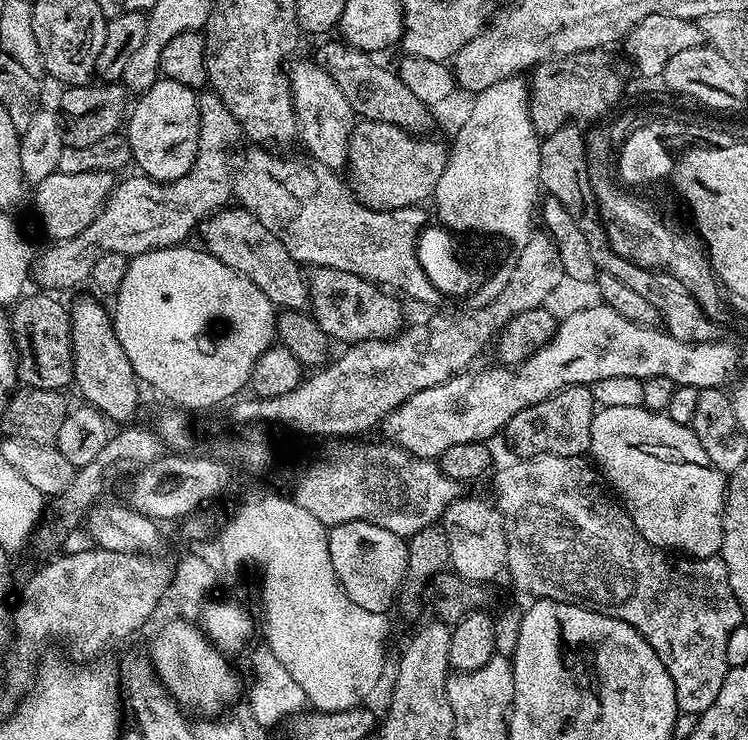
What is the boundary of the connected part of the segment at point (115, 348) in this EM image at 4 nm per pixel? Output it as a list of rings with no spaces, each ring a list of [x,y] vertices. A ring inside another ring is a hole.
[[[80,300],[76,305],[71,305],[70,338],[74,362],[72,379],[74,388],[84,395],[83,403],[87,407],[97,408],[105,421],[112,423],[113,420],[116,426],[135,421],[136,411],[140,408],[142,385],[136,379],[134,366],[130,366],[126,350],[122,350],[122,342],[118,342],[118,334],[114,334],[111,311],[92,300]]]

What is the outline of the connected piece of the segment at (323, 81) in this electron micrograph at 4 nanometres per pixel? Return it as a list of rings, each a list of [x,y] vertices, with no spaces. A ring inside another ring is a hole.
[[[315,59],[312,60],[300,60],[290,68],[298,140],[308,147],[307,155],[311,159],[322,162],[322,166],[327,168],[340,170],[348,163],[348,143],[358,117],[350,102],[343,97],[342,90],[338,90],[334,78],[330,78],[330,74]]]

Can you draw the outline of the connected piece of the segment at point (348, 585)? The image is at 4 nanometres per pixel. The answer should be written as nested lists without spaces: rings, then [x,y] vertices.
[[[342,522],[333,524],[327,529],[331,565],[337,575],[342,590],[349,596],[350,601],[365,610],[387,613],[387,608],[397,603],[404,575],[407,573],[408,540],[398,534],[390,534],[382,526],[374,526],[370,522]]]

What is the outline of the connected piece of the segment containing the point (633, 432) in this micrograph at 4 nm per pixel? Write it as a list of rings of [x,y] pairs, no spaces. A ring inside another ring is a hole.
[[[643,406],[600,408],[590,426],[590,456],[602,476],[604,471],[605,478],[612,483],[611,491],[617,492],[615,495],[619,503],[646,542],[655,548],[688,558],[703,558],[719,553],[724,537],[726,476],[716,469],[706,450],[702,450],[702,442],[698,442],[689,425],[679,425],[667,414],[651,412]]]

